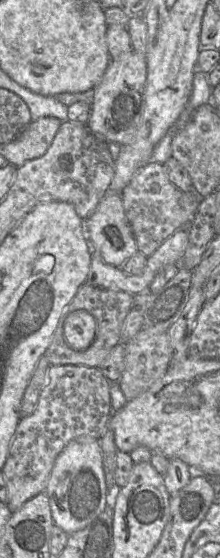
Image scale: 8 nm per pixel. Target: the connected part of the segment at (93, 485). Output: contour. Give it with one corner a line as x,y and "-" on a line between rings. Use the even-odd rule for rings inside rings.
81,437
68,443
55,460
45,493
49,498
53,523
68,535
91,524
111,502
99,440

